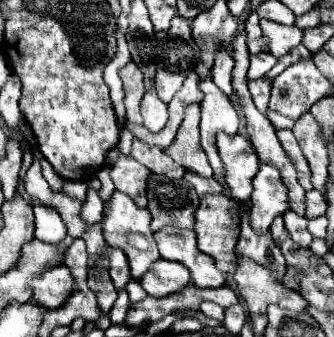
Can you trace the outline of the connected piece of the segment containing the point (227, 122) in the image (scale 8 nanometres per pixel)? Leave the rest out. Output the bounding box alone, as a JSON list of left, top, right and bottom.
[200,77,238,197]

